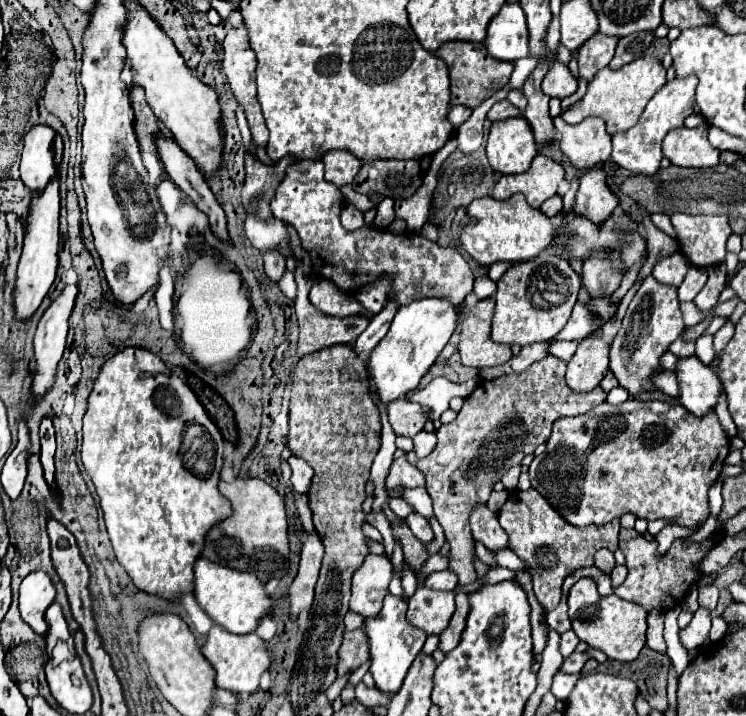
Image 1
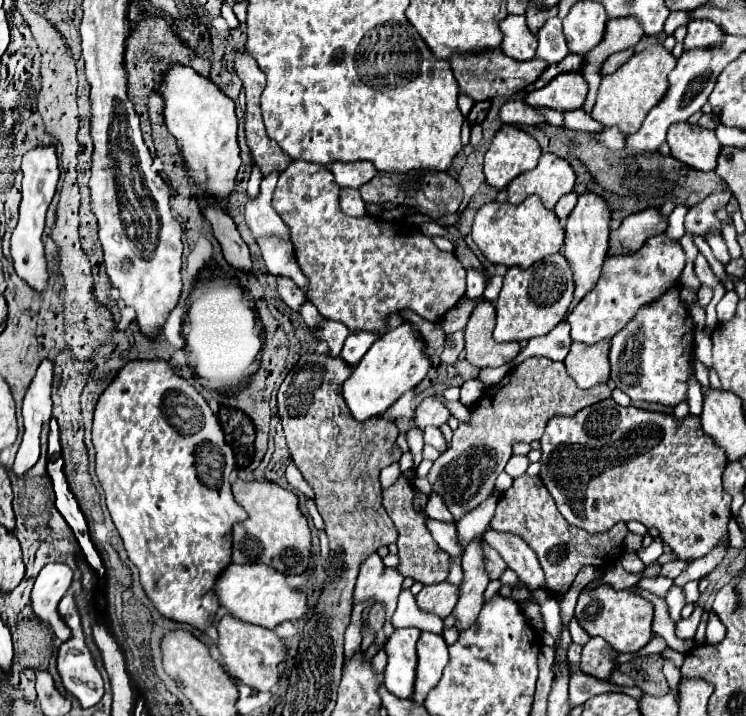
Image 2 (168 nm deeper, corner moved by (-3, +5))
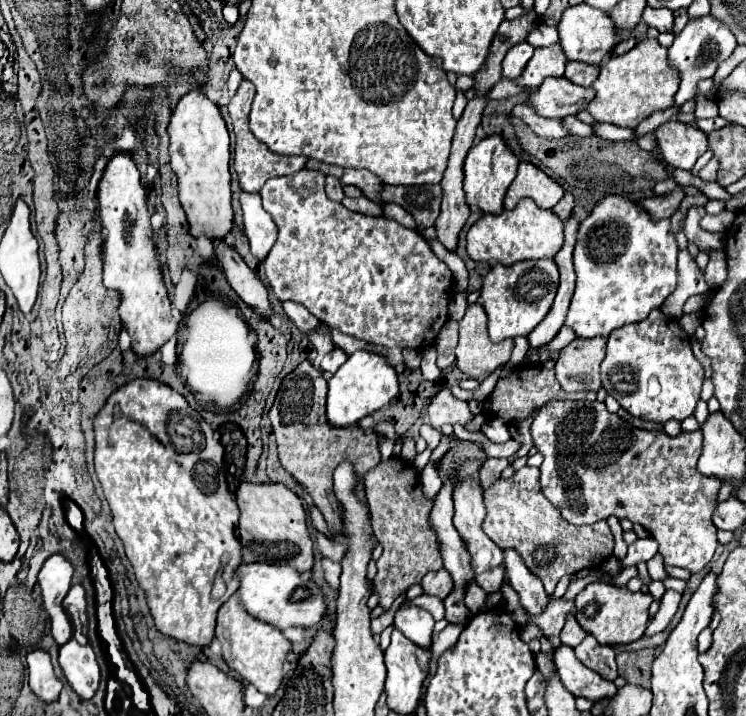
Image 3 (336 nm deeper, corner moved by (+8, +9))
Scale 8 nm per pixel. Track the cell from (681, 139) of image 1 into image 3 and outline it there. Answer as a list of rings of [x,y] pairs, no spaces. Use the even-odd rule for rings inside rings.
[[[669,120],[655,130],[663,160],[681,170],[693,170],[697,158],[707,150],[707,136],[689,124]]]

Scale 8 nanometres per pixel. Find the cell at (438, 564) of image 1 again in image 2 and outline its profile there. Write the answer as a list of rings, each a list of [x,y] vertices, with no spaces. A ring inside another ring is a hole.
[[[494,494],[488,500],[484,500],[480,506],[476,506],[472,512],[468,512],[462,520],[456,522],[462,550],[466,548],[466,544],[472,538],[478,538],[488,528],[490,520],[492,520],[492,514],[494,514],[494,508],[496,508],[496,502],[498,502],[498,496]]]

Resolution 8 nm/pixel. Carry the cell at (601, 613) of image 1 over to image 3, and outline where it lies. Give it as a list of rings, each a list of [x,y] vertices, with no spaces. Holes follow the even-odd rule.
[[[605,582],[589,584],[577,598],[575,618],[583,630],[593,634],[599,644],[617,644],[617,642],[635,642],[643,636],[649,622],[649,604],[653,602],[651,594],[631,592],[627,588],[617,588]]]

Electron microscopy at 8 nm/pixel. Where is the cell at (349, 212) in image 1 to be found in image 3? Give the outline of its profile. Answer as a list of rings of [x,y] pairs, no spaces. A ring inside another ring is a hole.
[[[327,176],[327,180],[325,180],[325,192],[327,192],[327,196],[331,198],[331,200],[335,200],[335,202],[341,202],[343,200],[343,190],[341,190],[341,182],[339,182],[339,178],[335,178],[335,176]]]

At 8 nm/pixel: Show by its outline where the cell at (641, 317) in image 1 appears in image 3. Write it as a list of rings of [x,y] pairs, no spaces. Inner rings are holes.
[[[659,308],[637,324],[613,330],[607,338],[607,356],[601,364],[603,388],[621,408],[641,420],[665,424],[669,420],[683,422],[693,416],[701,398],[705,370],[695,360],[685,330],[671,322]]]

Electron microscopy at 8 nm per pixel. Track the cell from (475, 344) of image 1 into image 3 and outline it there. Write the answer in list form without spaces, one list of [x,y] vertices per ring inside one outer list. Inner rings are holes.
[[[467,306],[467,312],[459,322],[457,366],[461,372],[469,378],[489,376],[511,358],[513,346],[513,340],[493,344],[487,336],[487,314],[483,306]]]

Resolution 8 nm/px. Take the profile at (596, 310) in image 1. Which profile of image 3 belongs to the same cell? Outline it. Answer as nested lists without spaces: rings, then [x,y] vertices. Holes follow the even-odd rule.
[[[603,196],[577,230],[577,244],[573,250],[577,282],[565,324],[573,328],[579,338],[607,338],[619,326],[645,320],[645,316],[649,316],[651,310],[661,308],[667,296],[677,288],[677,250],[679,246],[671,232],[669,218],[653,220],[639,202],[627,196]]]

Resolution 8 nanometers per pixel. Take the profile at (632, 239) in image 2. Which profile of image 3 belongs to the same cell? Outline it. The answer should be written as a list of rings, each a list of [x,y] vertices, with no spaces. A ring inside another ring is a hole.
[[[679,186],[675,188],[673,192],[665,194],[665,196],[651,196],[651,198],[645,198],[641,200],[641,206],[657,220],[657,218],[671,218],[679,206],[681,206],[681,200],[685,198],[685,190]]]

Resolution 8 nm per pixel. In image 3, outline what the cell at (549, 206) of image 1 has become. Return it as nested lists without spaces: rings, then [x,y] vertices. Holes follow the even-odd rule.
[[[567,192],[561,200],[559,200],[559,204],[553,208],[553,212],[565,222],[565,220],[569,220],[571,216],[573,216],[573,206],[575,206],[575,202],[573,202],[573,196]]]

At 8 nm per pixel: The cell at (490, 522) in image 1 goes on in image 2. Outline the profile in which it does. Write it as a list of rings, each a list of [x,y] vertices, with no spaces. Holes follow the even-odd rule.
[[[486,530],[484,540],[498,550],[498,554],[504,558],[508,568],[512,568],[518,578],[530,588],[546,588],[544,584],[544,574],[538,564],[536,554],[524,544],[522,538],[516,538],[516,534],[504,534],[498,530]]]

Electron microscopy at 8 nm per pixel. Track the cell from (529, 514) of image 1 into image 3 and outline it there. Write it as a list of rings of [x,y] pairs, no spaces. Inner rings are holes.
[[[525,466],[517,470],[513,478],[499,478],[485,490],[485,506],[487,516],[481,526],[485,534],[499,548],[517,550],[529,572],[541,578],[547,594],[553,594],[565,574],[599,568],[613,556],[613,534],[607,520],[599,520],[593,526],[573,526],[565,522],[561,512],[541,494],[539,468]]]

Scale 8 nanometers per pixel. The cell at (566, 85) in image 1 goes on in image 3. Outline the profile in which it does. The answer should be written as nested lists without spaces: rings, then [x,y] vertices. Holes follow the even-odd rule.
[[[547,78],[535,94],[529,96],[531,106],[547,118],[577,116],[595,98],[593,88],[571,84],[565,78]]]

